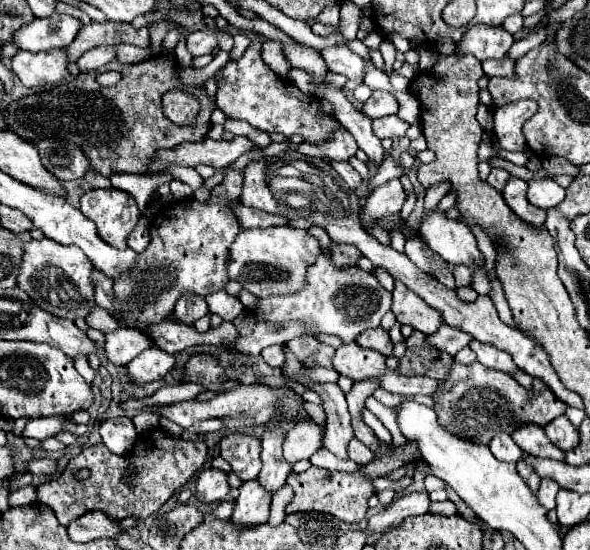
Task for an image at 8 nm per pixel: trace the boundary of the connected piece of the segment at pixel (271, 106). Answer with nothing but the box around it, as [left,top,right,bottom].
[215,41,339,143]

